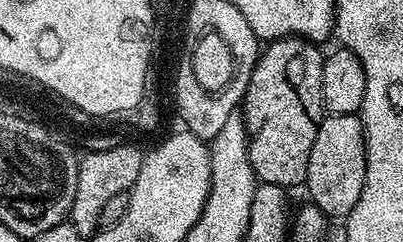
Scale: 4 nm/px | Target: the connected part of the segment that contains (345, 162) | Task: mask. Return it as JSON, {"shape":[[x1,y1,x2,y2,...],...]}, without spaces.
{"shape":[[327,115,319,122,317,141,309,153,309,169,305,190,311,194,310,202,320,207,323,214,332,220,342,220,361,201,361,189,365,189,365,169,367,168,367,146,363,135,363,121,359,115]]}

